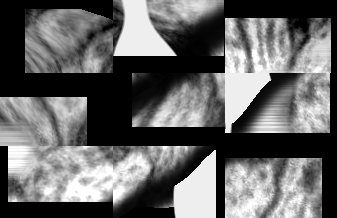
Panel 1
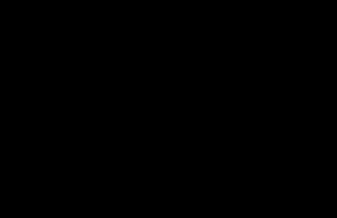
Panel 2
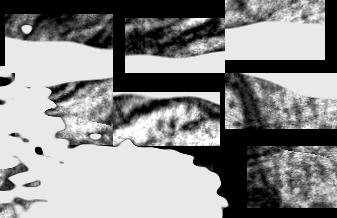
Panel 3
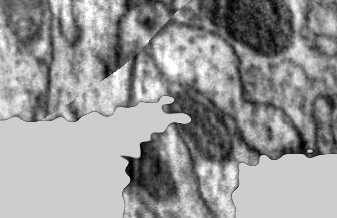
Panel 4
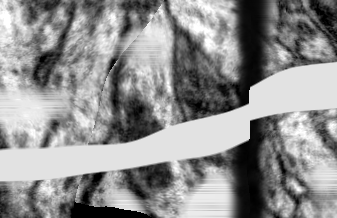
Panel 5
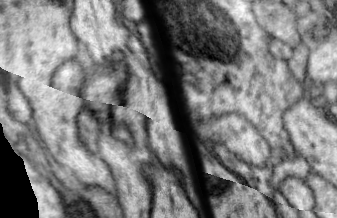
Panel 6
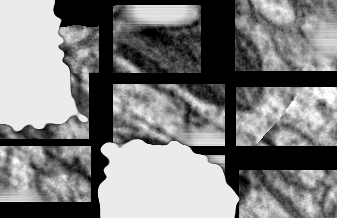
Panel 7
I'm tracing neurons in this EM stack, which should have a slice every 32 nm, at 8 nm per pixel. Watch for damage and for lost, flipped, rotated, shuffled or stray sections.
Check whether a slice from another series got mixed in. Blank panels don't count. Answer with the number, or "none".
3

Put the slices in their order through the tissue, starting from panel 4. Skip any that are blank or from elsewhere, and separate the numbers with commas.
4, 5, 1, 6, 7

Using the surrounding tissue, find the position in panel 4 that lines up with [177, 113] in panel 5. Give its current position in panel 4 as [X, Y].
[180, 149]

